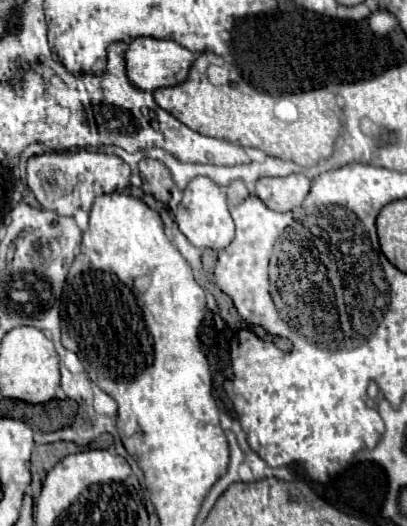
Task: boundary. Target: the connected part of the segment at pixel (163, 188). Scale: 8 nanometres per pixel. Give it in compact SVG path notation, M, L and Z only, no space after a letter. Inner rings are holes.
M142 159L140 161L140 177L142 177L142 191L154 195L158 201L168 203L172 191L172 177L170 171L156 159Z

